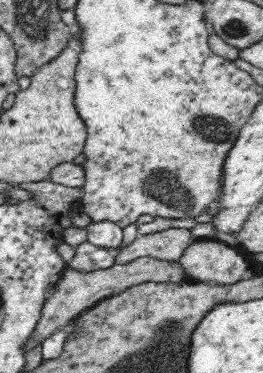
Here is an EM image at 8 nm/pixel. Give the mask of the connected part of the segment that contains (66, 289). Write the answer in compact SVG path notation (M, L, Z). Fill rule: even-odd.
M150 256L135 257L124 263L113 263L111 266L89 270L89 272L76 270L75 267L67 264L65 270L61 272L59 280L53 286L51 296L45 298L31 336L20 345L19 350L26 353L35 346L39 346L47 336L51 336L57 330L58 326L63 326L77 315L81 315L85 310L93 307L95 303L109 298L109 296L121 294L127 288L145 282L173 282L177 284L193 281L189 281L185 276L179 261L168 261Z

